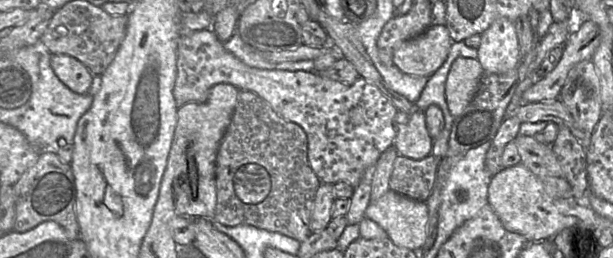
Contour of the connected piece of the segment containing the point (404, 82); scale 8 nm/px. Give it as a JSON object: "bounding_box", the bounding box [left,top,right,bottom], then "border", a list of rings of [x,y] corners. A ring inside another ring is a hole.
{"bounding_box":[370,52,430,103],"border":[[[378,52],[377,59],[370,59],[386,85],[394,92],[415,103],[421,96],[430,77],[410,76],[401,72],[395,65],[384,64]]]}

